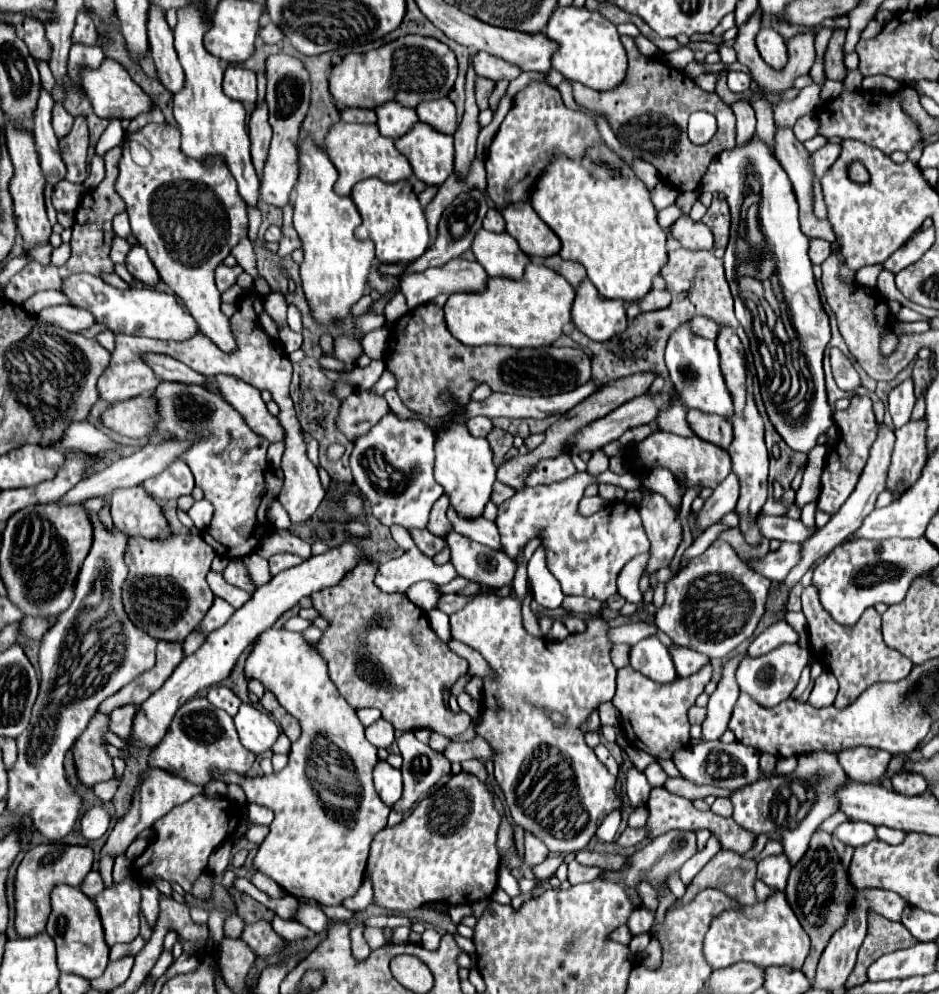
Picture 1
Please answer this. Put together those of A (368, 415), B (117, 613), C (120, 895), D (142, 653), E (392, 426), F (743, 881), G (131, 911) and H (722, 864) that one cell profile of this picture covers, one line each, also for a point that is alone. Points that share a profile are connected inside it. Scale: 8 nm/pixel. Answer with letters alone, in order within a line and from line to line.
A
B D
C G
E
F H

